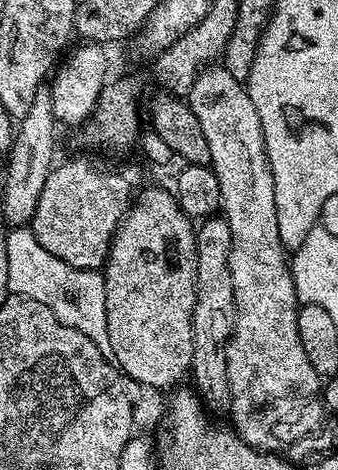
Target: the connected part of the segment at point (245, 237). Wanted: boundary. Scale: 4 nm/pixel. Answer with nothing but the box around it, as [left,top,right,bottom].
[185,66,321,452]

